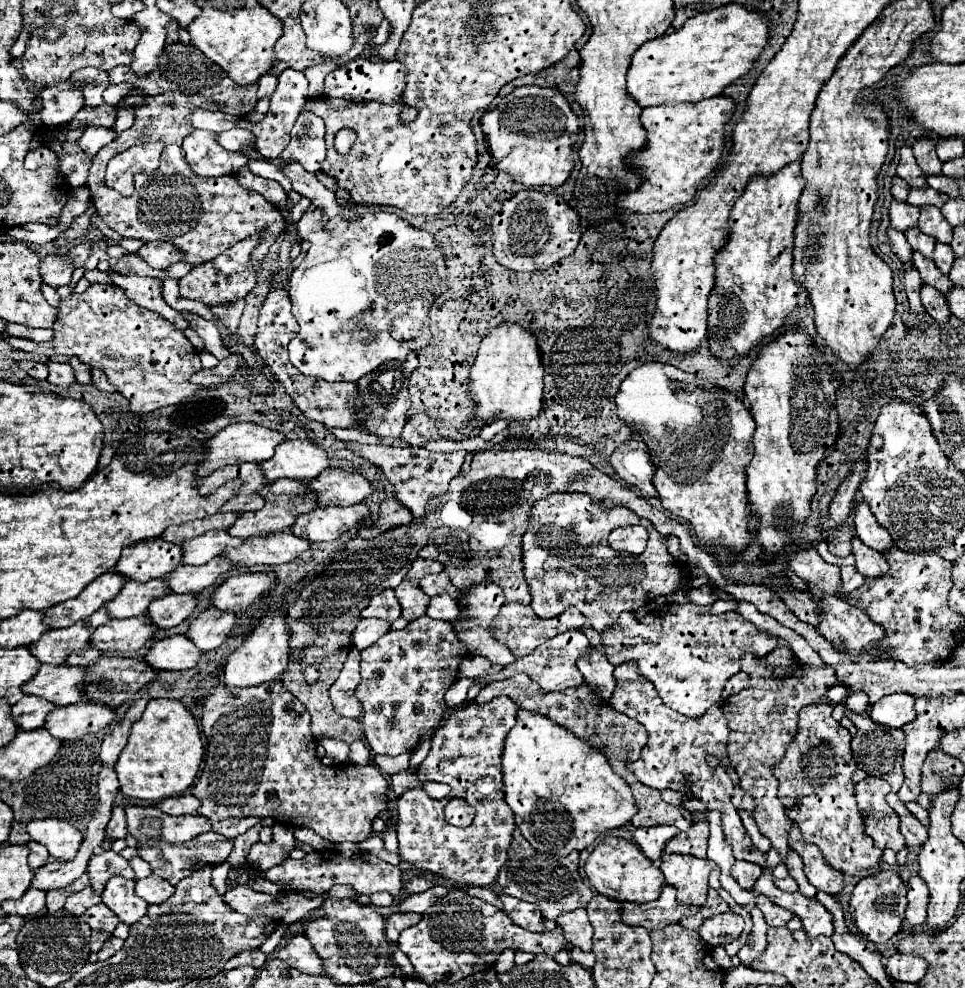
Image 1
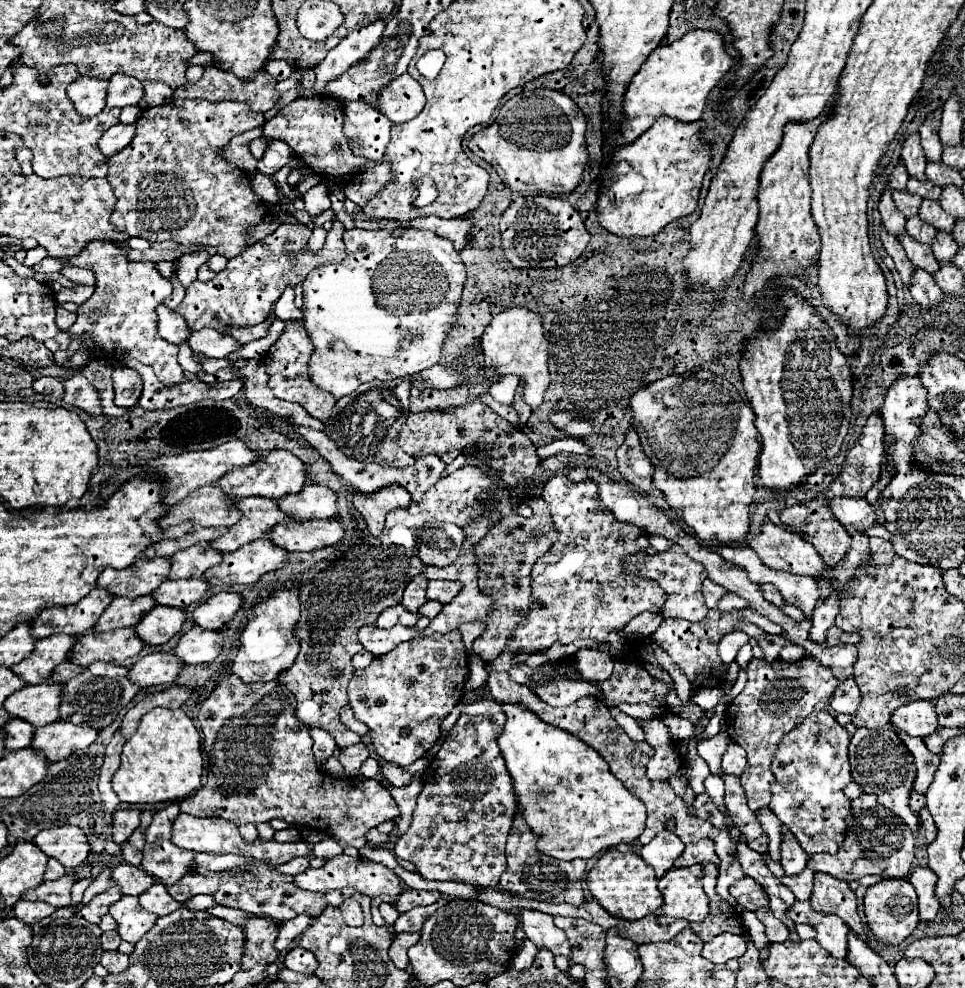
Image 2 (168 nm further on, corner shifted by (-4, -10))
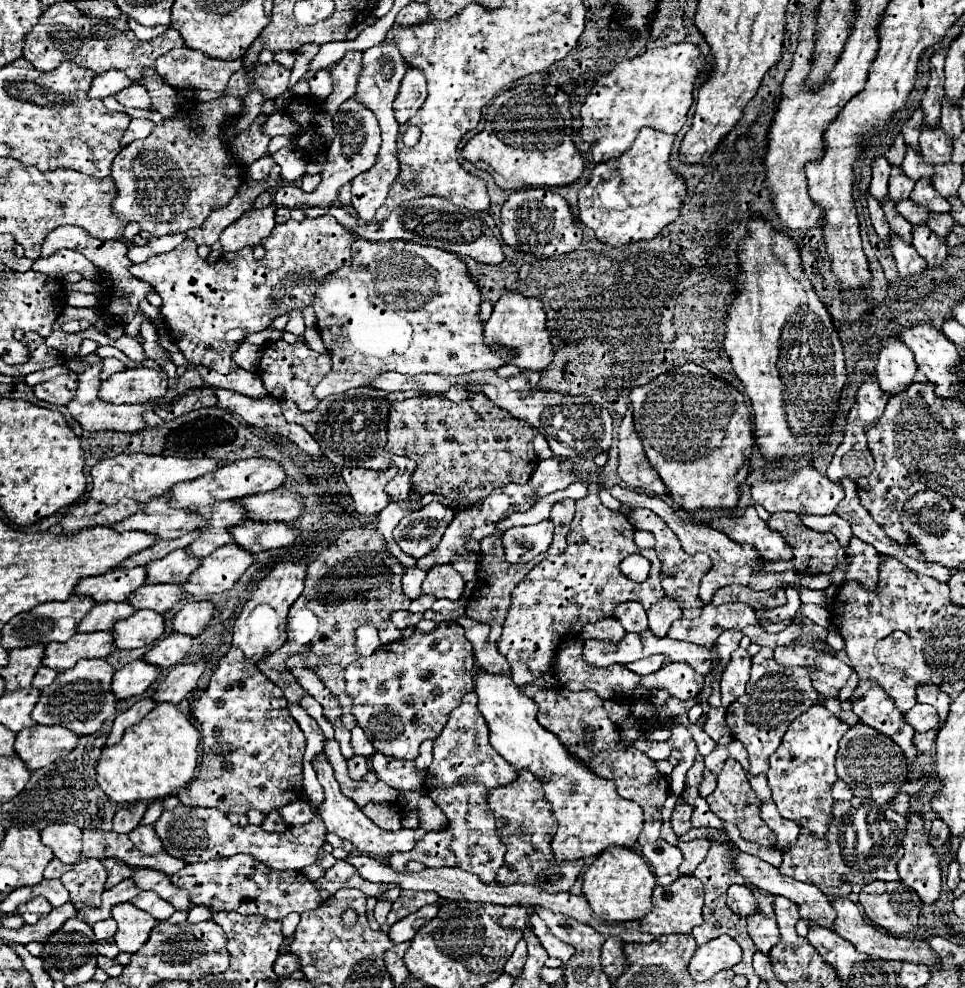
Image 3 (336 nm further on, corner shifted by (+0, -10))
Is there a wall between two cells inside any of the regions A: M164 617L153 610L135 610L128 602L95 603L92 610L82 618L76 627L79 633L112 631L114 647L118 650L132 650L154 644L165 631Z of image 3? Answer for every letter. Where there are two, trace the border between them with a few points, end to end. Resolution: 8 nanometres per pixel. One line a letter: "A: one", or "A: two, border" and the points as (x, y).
A: two, border (135, 610), (130, 615), (119, 619), (111, 630)

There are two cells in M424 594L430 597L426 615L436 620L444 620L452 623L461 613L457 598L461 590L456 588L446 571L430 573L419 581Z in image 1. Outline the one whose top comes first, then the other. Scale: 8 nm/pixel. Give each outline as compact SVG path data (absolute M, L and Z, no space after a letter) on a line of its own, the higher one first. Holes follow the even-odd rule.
M446 571L430 573L422 577L419 583L422 591L428 597L436 596L437 593L448 592L453 600L457 600L461 595L461 590L452 584L450 575Z
M448 592L437 593L430 597L428 607L425 608L426 615L436 620L444 620L452 623L456 621L461 613L457 600L453 600Z

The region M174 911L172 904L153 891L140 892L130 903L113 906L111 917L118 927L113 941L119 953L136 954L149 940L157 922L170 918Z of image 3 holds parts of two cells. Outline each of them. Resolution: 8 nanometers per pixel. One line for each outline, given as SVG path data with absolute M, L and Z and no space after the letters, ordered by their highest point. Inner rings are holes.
M143 891L135 898L130 900L136 908L154 917L157 922L165 921L172 916L174 907L166 900L162 899L159 894L153 891Z
M132 903L119 904L112 907L111 917L117 922L118 931L113 936L115 947L119 953L136 954L149 940L152 928L157 921L150 914L139 910Z

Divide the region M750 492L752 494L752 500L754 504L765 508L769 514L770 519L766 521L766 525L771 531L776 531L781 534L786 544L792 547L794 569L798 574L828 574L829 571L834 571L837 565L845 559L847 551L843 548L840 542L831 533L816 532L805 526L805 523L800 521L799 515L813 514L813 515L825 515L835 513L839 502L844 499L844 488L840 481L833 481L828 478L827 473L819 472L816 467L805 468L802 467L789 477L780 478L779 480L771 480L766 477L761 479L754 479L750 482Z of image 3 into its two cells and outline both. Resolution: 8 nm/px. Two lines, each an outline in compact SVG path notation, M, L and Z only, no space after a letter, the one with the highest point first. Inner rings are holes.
M802 467L789 477L771 480L766 477L750 482L750 492L754 504L765 508L769 514L788 511L796 515L813 514L825 515L835 513L839 502L844 499L844 488L840 481L828 478L827 473L819 472L816 467Z
M775 512L766 521L766 525L771 531L780 533L786 544L792 547L794 569L798 574L826 575L829 571L834 571L847 555L846 549L841 546L840 542L837 542L834 535L811 530L800 521L799 515L795 512Z

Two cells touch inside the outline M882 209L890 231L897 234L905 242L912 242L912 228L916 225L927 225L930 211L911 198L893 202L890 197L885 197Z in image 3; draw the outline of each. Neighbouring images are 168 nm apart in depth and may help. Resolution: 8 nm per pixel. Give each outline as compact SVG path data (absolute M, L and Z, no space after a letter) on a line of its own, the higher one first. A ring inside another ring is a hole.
M885 197L882 202L882 209L888 221L891 233L897 234L897 237L902 238L905 242L911 243L913 224L910 224L906 218L898 213L896 203L893 202L890 197Z
M911 198L898 201L896 203L896 210L901 214L910 224L927 225L930 211L917 202L911 201Z

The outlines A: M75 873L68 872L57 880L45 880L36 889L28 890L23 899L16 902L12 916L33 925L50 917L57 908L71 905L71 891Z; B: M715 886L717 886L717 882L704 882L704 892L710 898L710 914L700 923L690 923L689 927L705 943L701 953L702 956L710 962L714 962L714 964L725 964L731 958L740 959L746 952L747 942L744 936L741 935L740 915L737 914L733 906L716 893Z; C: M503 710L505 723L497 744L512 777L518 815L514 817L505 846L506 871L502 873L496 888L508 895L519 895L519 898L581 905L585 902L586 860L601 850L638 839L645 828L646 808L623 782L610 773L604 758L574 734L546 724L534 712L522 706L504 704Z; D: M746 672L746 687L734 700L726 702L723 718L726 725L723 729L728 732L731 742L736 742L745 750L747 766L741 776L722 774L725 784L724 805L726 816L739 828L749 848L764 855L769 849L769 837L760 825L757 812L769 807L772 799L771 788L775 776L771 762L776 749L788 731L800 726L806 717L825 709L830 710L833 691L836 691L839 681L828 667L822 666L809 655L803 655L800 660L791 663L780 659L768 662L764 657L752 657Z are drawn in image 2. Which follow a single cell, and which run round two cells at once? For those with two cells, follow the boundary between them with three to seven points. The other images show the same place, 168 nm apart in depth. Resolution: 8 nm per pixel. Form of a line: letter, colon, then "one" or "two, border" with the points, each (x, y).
A: two, border (22, 899), (46, 901), (56, 908)
B: two, border (740, 933), (724, 931), (717, 933), (704, 942)
C: two, border (519, 814), (533, 833), (535, 847), (541, 853), (558, 859), (583, 858), (585, 860)
D: two, border (739, 776), (747, 805), (756, 813)

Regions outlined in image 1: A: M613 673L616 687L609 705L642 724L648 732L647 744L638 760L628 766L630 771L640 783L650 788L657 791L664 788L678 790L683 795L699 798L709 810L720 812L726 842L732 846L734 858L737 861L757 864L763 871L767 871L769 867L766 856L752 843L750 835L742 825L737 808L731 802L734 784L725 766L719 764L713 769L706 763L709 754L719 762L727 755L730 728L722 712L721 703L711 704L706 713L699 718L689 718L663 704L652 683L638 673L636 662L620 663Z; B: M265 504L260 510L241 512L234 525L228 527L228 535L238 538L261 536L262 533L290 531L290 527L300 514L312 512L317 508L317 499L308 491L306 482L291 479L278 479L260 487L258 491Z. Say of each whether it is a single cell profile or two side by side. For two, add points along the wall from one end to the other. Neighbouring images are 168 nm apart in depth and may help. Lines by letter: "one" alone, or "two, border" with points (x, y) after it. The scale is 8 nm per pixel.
A: one
B: one

